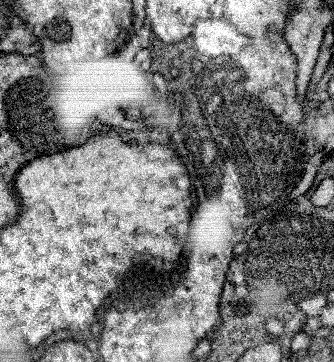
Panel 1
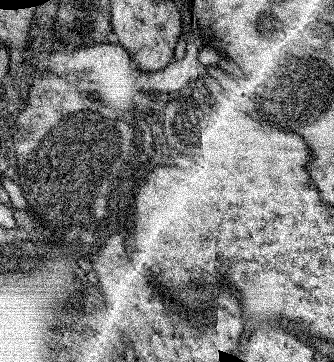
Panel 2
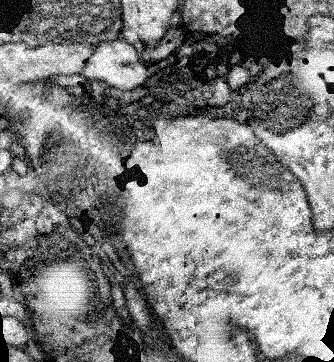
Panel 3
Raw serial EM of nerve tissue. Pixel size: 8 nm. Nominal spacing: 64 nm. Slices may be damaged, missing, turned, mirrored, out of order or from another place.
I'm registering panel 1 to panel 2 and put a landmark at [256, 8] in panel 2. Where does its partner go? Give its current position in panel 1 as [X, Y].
[71, 13]

